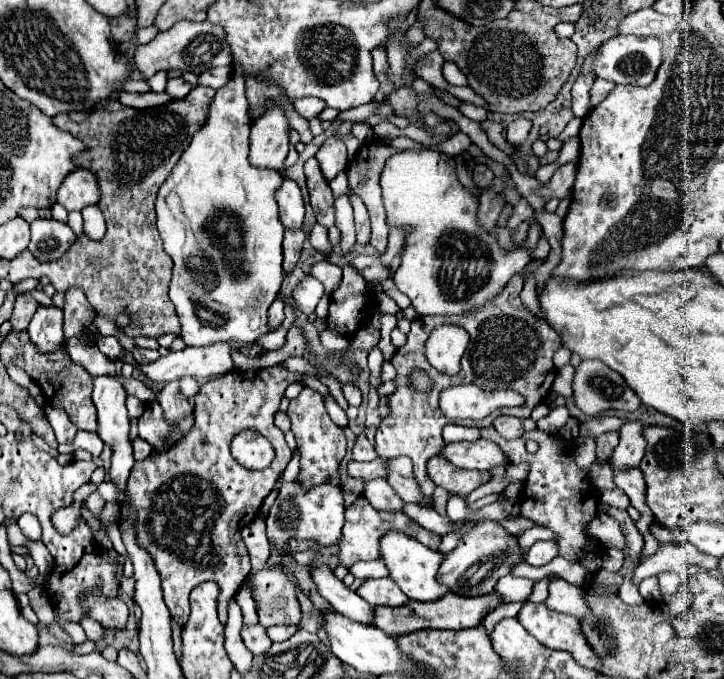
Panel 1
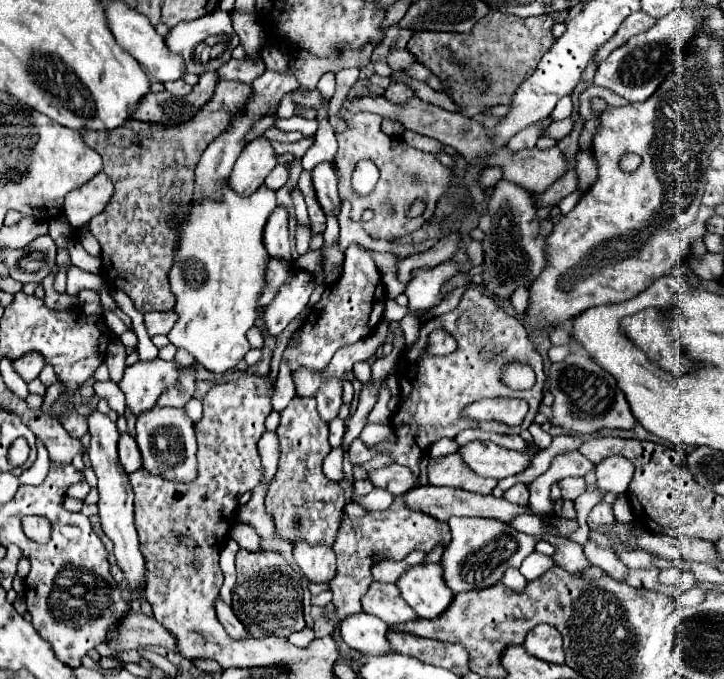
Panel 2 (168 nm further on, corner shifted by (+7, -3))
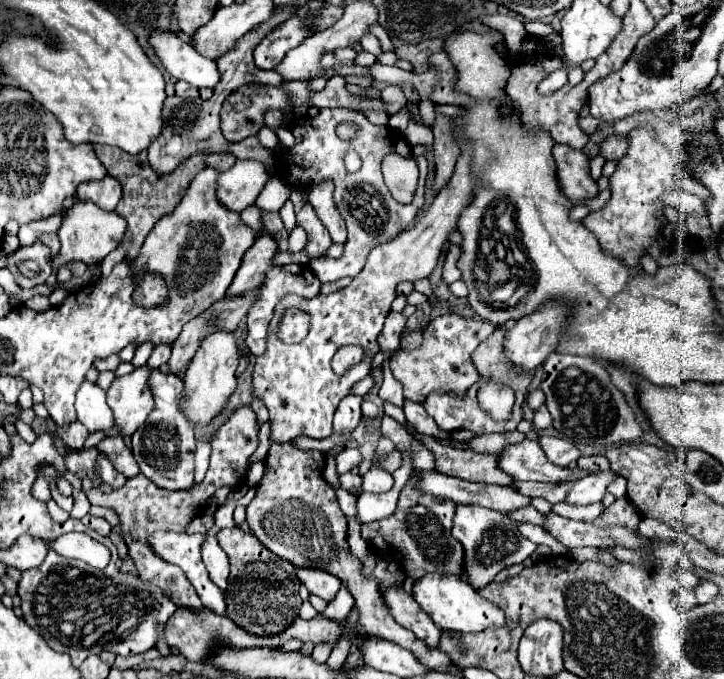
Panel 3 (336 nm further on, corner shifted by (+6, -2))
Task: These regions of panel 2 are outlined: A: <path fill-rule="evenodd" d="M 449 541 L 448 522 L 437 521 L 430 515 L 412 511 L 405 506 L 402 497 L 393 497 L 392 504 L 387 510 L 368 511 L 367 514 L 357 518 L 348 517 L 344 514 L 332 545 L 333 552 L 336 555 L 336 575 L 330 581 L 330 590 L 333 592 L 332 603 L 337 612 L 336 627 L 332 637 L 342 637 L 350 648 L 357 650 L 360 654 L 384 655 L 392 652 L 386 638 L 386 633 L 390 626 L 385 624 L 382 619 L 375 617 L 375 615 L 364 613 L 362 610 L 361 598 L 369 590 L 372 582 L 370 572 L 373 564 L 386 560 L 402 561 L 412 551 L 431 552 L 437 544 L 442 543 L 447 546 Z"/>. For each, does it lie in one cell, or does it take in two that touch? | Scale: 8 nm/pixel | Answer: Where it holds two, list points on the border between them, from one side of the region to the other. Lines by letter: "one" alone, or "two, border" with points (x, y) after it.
A: two, border (361, 609), (359, 612), (348, 614), (341, 621), (339, 626), (340, 635)

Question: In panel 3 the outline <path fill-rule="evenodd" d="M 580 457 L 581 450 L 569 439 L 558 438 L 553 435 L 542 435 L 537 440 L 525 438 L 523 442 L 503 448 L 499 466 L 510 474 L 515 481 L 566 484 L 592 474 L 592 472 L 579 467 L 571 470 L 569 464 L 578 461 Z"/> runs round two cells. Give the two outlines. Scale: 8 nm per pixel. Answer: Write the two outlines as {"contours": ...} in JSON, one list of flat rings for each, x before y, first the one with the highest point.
{"contours":[[[542,435,539,436,537,441,544,450,546,458,555,466,569,467,571,462,578,461,581,457,581,450,567,438,562,439,553,435]],[[525,438,523,442,515,445,509,445,503,448,501,451,501,460,499,462,500,468,506,473,510,474,515,481,533,481,541,483,553,483,553,484,566,484,572,481,578,481,585,476,589,476,592,472,577,467,575,470,571,470,570,467,560,467,552,464,544,450,540,447,537,440]]]}

